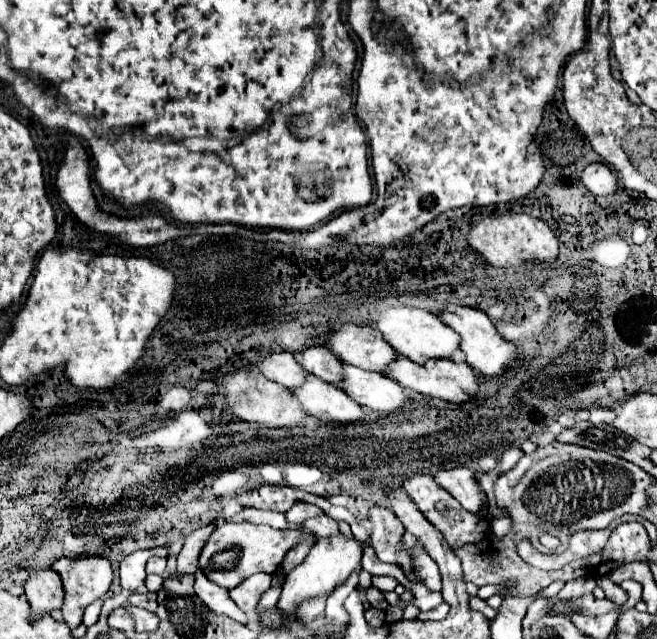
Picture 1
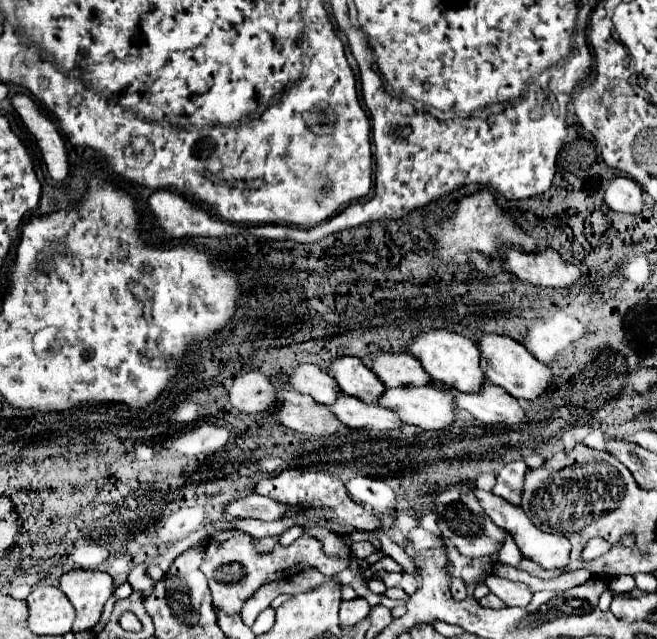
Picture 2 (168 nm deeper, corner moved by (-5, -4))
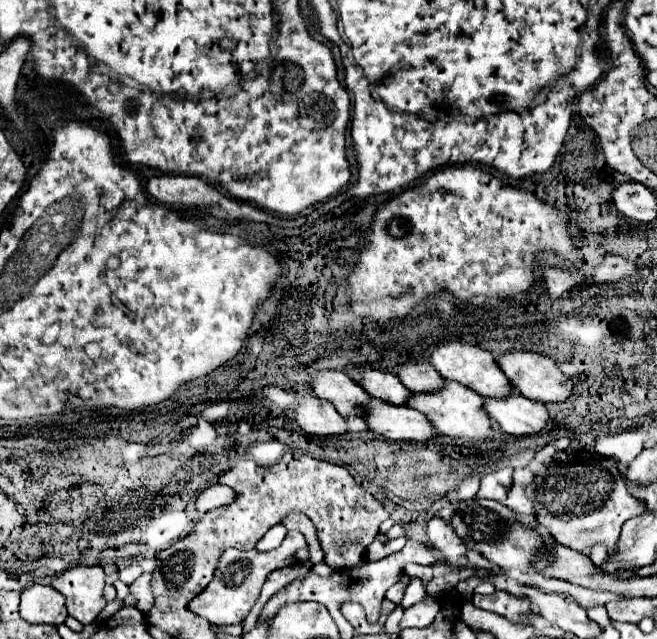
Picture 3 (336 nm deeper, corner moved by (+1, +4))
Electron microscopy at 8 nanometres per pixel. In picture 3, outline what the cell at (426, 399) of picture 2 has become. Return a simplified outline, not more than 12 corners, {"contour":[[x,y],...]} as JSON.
{"contour":[[456,381],[438,395],[412,395],[442,435],[494,439],[486,399]]}

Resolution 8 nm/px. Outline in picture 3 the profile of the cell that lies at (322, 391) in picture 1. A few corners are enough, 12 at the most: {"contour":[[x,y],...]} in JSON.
{"contour":[[372,399],[370,431],[392,441],[428,441],[438,431],[412,407]]}

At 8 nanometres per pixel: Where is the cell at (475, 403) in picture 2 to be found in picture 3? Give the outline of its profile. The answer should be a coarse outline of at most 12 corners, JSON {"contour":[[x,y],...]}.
{"contour":[[520,393],[488,399],[486,411],[510,435],[540,433],[544,403]]}

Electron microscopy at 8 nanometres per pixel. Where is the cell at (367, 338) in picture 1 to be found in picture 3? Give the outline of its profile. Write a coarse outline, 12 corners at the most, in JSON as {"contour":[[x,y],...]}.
{"contour":[[406,363],[398,377],[412,393],[446,383],[430,363]]}

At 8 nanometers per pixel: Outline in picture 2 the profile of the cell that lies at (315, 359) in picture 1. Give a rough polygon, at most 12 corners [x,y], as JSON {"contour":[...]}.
{"contour":[[358,359],[330,361],[342,393],[376,403],[384,385]]}

